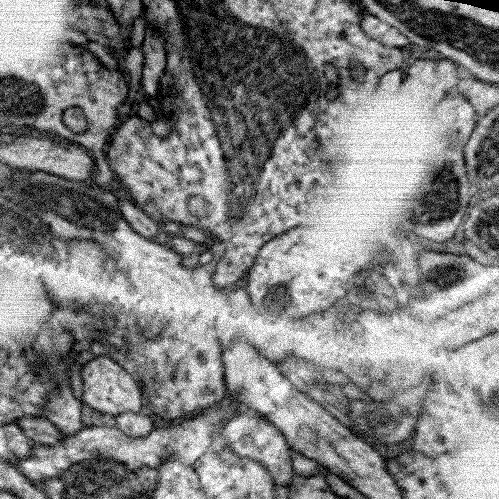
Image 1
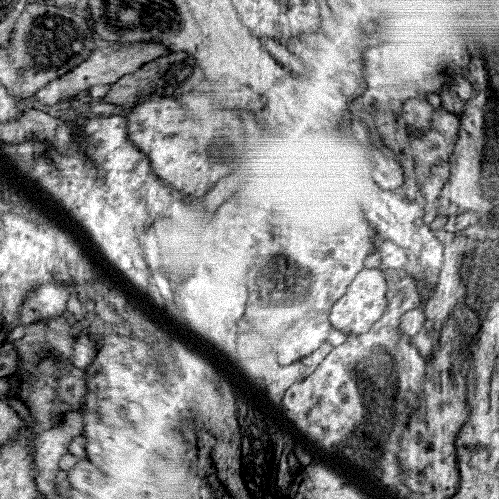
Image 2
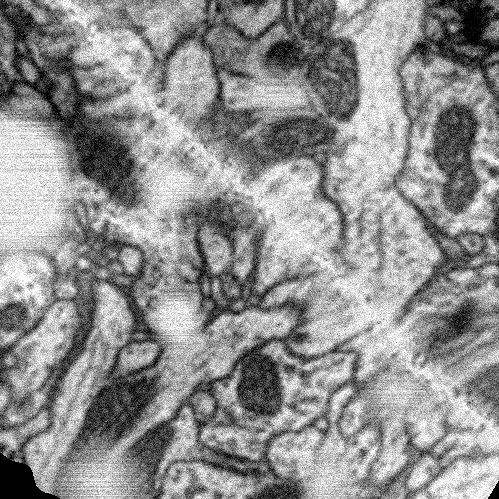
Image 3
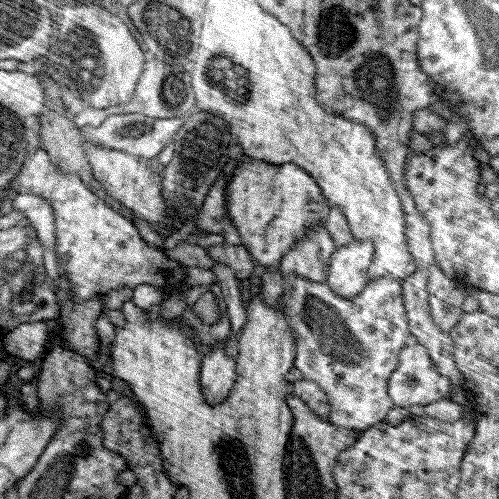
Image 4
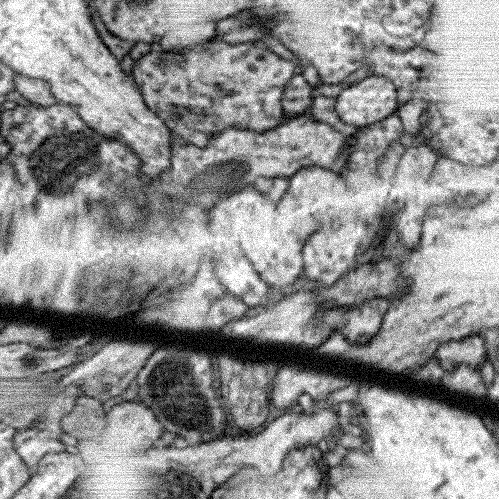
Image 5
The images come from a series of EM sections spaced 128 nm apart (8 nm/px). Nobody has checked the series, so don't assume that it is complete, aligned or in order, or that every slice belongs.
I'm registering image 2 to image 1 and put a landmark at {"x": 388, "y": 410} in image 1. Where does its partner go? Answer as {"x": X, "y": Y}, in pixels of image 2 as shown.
{"x": 288, "y": 42}

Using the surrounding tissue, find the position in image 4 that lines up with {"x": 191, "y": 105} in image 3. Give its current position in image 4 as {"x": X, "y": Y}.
{"x": 117, "y": 167}

